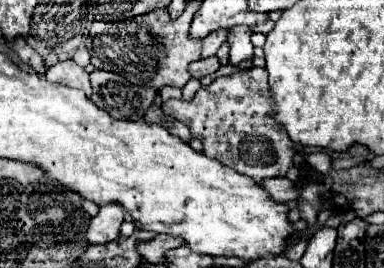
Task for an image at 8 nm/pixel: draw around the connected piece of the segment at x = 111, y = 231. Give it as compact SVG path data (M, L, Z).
M107 204L99 208L99 214L91 218L89 228L85 232L85 240L89 244L107 244L119 236L119 228L123 224L123 208L119 204Z

